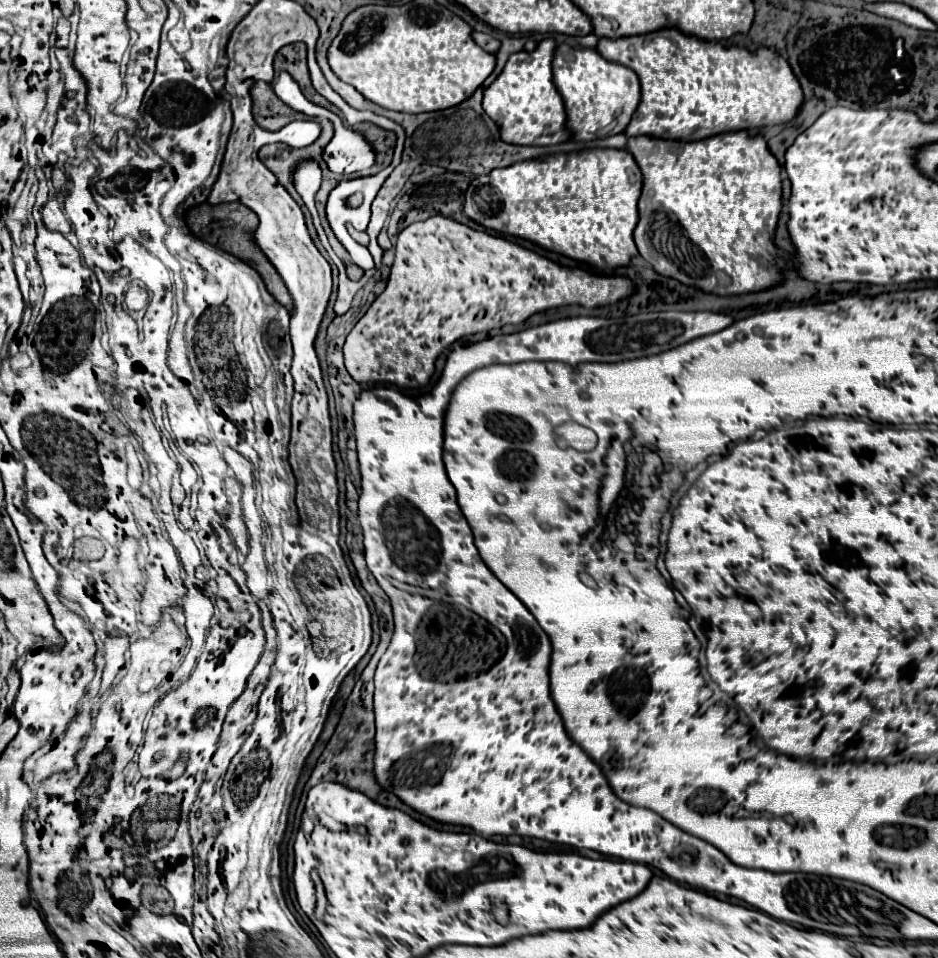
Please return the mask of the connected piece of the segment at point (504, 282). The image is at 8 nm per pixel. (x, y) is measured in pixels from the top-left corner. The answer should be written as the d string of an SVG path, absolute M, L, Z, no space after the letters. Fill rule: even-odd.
M430 216L428 220L424 222L414 222L410 224L408 228L404 228L400 234L398 234L398 242L396 242L396 258L394 258L394 264L392 264L392 272L390 272L390 278L388 278L388 286L386 290L372 302L372 306L368 308L368 312L360 318L360 322L352 328L352 332L348 334L346 338L346 344L344 344L344 360L346 360L346 370L350 372L350 376L358 382L358 384L396 384L400 390L412 390L412 388L422 388L430 382L432 374L434 374L434 362L436 358L446 350L450 348L456 340L460 340L462 336L468 336L468 334L476 334L476 332L494 332L494 330L502 330L502 326L506 324L520 324L524 322L526 318L530 318L532 314L538 314L538 312L544 312L548 308L558 308L558 306L570 306L570 304L578 304L578 306L584 306L584 308L598 308L598 306L608 306L608 304L616 304L632 294L636 294L638 290L638 284L634 280L630 280L628 276L604 276L604 274L592 274L592 272L586 272L582 268L568 268L568 266L562 266L558 262L552 262L528 248L522 248L520 244L516 242L510 242L502 236L492 236L484 230L474 230L466 224L460 224L452 218L444 218L444 216ZM484 310L484 318L482 320L476 320L476 314Z

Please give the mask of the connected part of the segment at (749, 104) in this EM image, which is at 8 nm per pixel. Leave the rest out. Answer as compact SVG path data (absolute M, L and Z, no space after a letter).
M664 28L636 36L600 38L596 50L608 60L632 68L640 78L642 98L626 126L626 136L656 134L702 140L728 130L762 128L794 118L804 100L788 62L766 46L750 52L690 36L678 28Z

